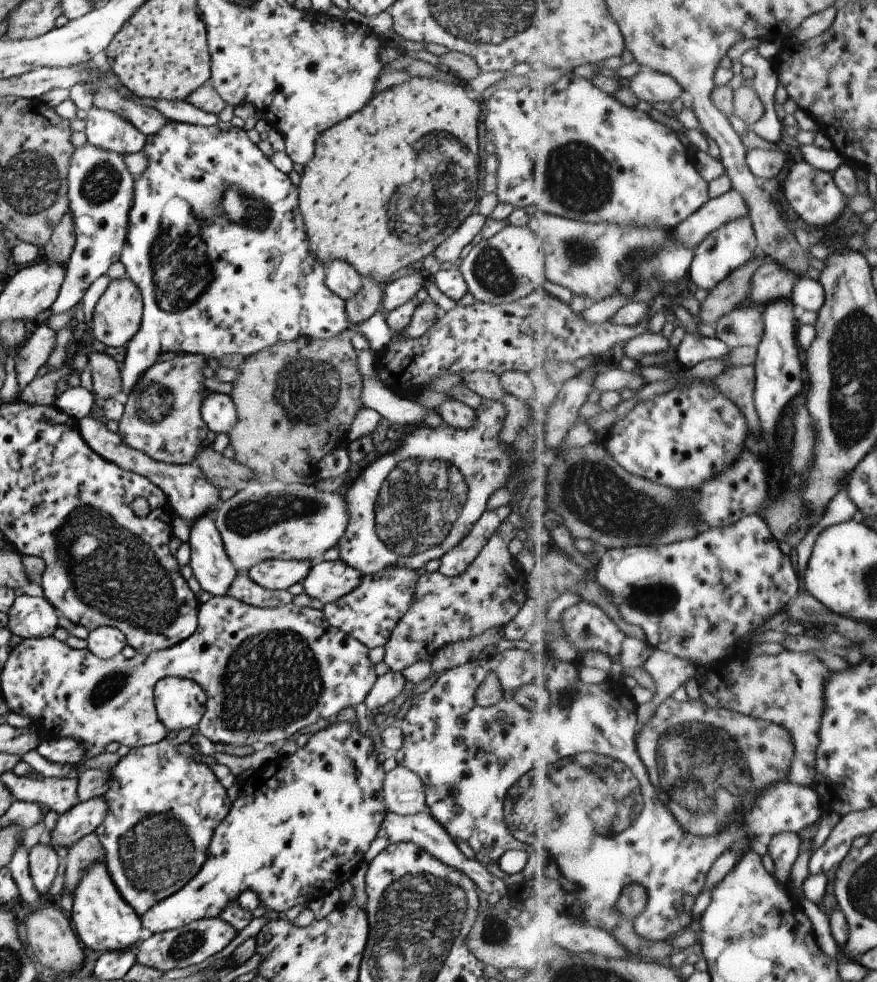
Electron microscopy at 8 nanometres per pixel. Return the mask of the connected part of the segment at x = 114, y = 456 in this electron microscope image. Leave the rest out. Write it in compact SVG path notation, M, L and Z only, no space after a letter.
M90 416L80 418L77 428L83 442L103 460L112 462L118 467L124 468L126 471L144 476L147 480L151 481L151 484L159 488L168 502L167 507L173 515L183 518L189 528L195 518L200 514L203 514L205 511L211 512L211 510L217 510L217 506L220 504L219 491L216 491L207 482L207 479L198 469L194 460L193 463L187 464L167 464L153 460L146 454L127 446L119 438L118 433L109 431L105 427L105 423L101 423L99 420L93 419Z

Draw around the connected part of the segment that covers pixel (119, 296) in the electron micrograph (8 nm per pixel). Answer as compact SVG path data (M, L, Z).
M129 277L111 279L99 296L92 312L91 330L95 340L105 346L124 346L134 336L140 325L142 315L141 293Z

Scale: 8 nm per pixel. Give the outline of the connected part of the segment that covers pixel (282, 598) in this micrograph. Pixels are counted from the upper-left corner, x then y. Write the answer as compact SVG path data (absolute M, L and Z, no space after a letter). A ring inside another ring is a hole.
M236 571L233 582L227 587L227 595L239 602L252 607L266 609L269 607L282 607L291 603L292 595L287 590L273 591L264 589L253 582L247 572Z

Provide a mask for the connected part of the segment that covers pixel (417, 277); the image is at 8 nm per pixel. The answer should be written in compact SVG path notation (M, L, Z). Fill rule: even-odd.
M419 265L415 266L412 274L401 276L388 282L382 291L383 301L380 302L384 312L389 312L406 302L415 299L417 290L423 287L423 279L419 271Z

